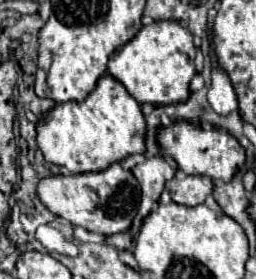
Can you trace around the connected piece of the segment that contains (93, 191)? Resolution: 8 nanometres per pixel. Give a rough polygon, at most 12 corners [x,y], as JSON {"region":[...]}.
{"region":[[116,164],[48,176],[38,198],[88,232],[132,228],[140,184]]}

